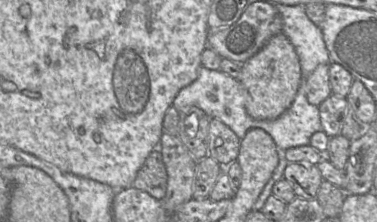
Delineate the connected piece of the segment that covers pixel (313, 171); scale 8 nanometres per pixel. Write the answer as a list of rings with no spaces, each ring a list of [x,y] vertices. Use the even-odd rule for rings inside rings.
[[[309,162],[289,163],[283,173],[296,197],[313,200],[317,197],[323,178],[317,166]]]

